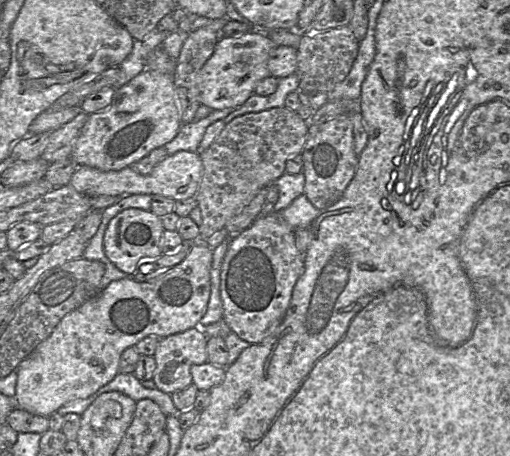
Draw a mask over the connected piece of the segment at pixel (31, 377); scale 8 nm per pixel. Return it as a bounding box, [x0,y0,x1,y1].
[17,241,213,417]

